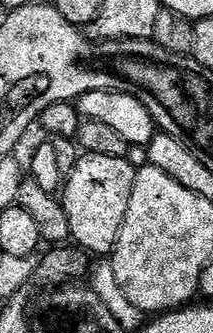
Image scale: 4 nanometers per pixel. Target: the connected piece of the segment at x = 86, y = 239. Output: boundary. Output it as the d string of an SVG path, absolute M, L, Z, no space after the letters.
M83 154L80 159L72 168L71 175L66 175L61 190L61 203L71 229L70 237L79 241L78 245L88 255L107 256L119 239L119 229L123 226L125 212L129 208L129 196L133 192L136 169L130 166L126 158L117 156Z

